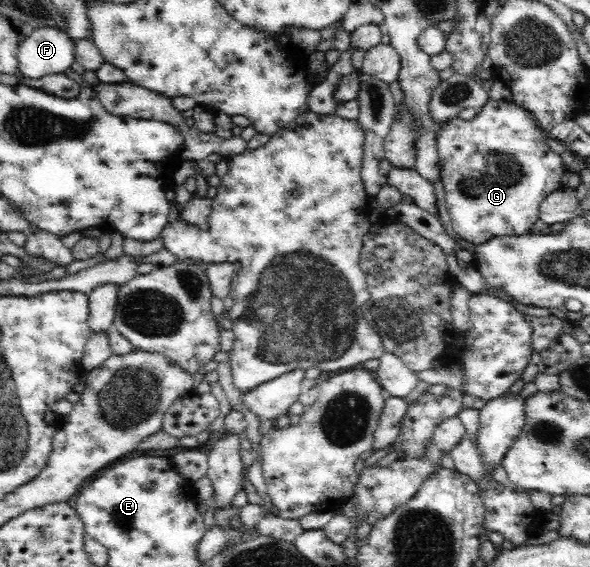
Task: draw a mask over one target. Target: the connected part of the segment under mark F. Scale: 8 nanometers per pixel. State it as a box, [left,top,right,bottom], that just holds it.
[19,28,74,78]

